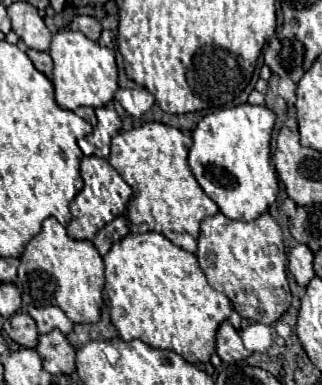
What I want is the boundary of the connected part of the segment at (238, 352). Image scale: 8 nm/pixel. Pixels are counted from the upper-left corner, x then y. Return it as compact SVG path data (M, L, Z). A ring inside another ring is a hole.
M224 321L218 329L216 353L226 363L234 363L234 361L242 361L242 359L250 357L250 351L244 347L244 343L240 341L238 331L230 325L230 321Z

